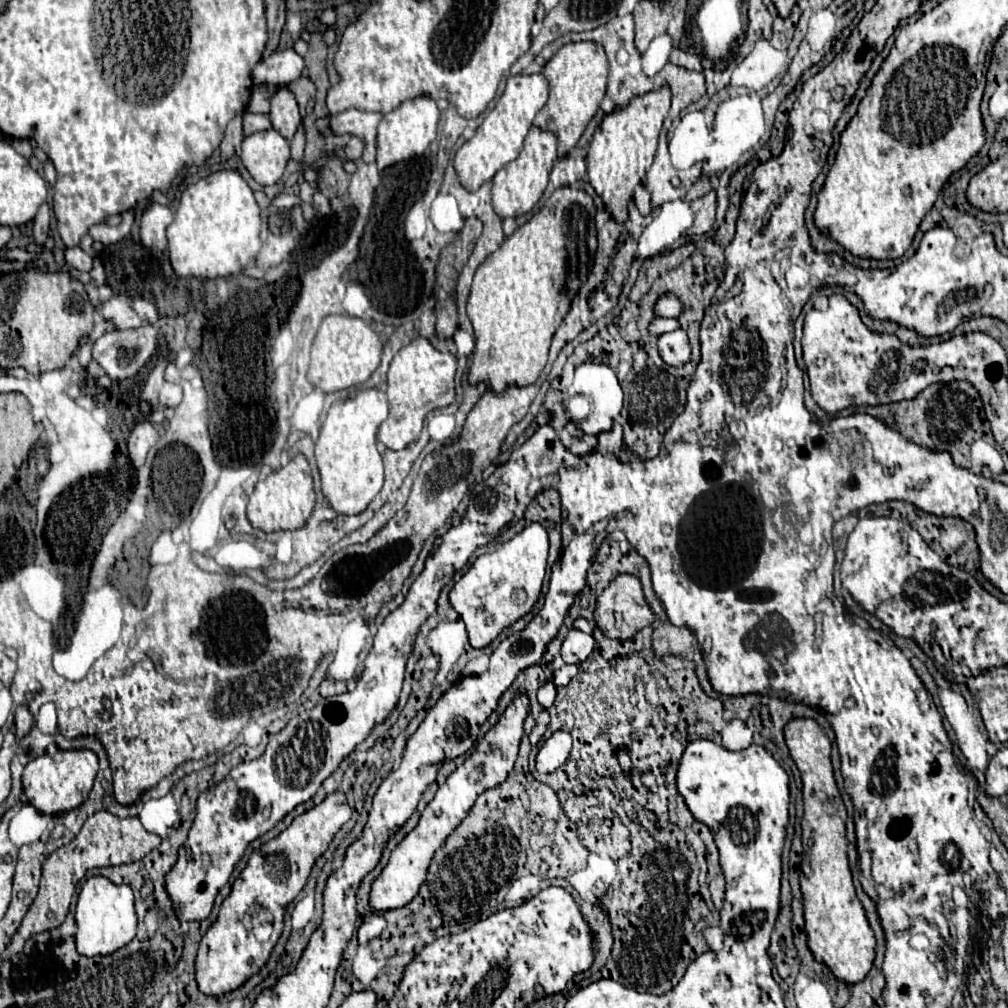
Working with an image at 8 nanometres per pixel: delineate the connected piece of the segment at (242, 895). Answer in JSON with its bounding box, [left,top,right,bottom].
[195,791,351,995]

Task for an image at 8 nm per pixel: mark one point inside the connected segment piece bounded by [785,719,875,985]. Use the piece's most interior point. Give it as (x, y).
(838, 934)

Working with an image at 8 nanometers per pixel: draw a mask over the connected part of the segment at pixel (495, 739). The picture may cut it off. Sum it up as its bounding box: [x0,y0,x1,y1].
[369,691,531,911]

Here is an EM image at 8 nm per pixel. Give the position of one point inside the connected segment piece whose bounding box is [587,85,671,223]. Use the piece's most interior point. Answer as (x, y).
(621, 151)

